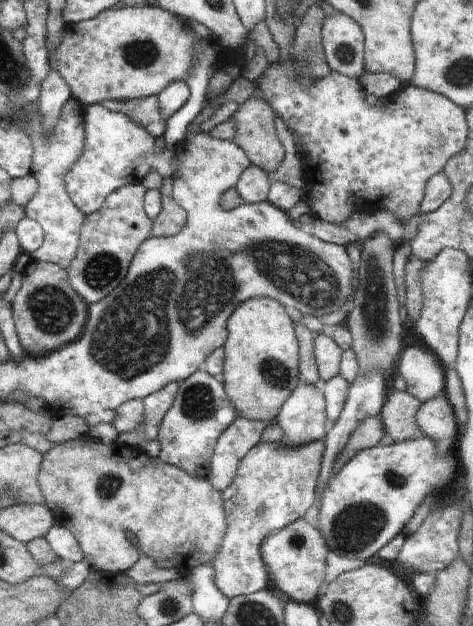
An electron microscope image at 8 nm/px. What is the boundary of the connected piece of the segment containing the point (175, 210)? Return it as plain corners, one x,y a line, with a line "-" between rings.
162,178
162,186
159,192
162,196
162,209
154,218
151,237
172,237
180,233
188,219
187,209
173,192
173,179

